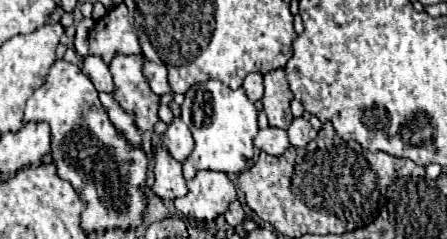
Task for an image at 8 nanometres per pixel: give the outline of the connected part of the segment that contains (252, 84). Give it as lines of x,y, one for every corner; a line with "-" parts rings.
254,72
254,74
248,74
244,78
244,84
242,84
246,96
250,102
256,102
256,100
262,100
264,96
264,84
262,84
262,74

